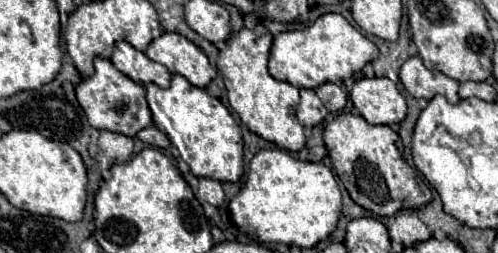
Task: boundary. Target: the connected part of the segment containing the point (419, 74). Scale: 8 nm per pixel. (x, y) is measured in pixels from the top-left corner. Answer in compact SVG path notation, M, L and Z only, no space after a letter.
M418 55L410 57L402 69L400 79L406 87L406 91L416 99L432 99L434 95L444 95L450 103L458 103L458 81L446 77L440 71L430 71L424 67L422 59Z

